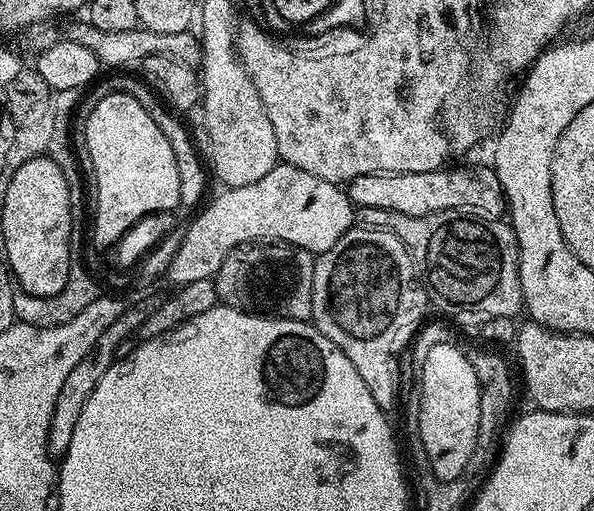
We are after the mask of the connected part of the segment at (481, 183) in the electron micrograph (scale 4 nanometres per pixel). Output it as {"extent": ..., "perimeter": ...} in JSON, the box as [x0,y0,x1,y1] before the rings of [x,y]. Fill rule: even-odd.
{"extent":[345,166,507,218],"perimeter":[[[444,166],[436,172],[378,172],[359,176],[346,185],[345,191],[356,209],[380,208],[406,216],[466,210],[468,213],[482,214],[487,218],[499,218],[507,212],[507,195],[503,193],[501,178],[497,178],[494,167],[451,167]]]}

